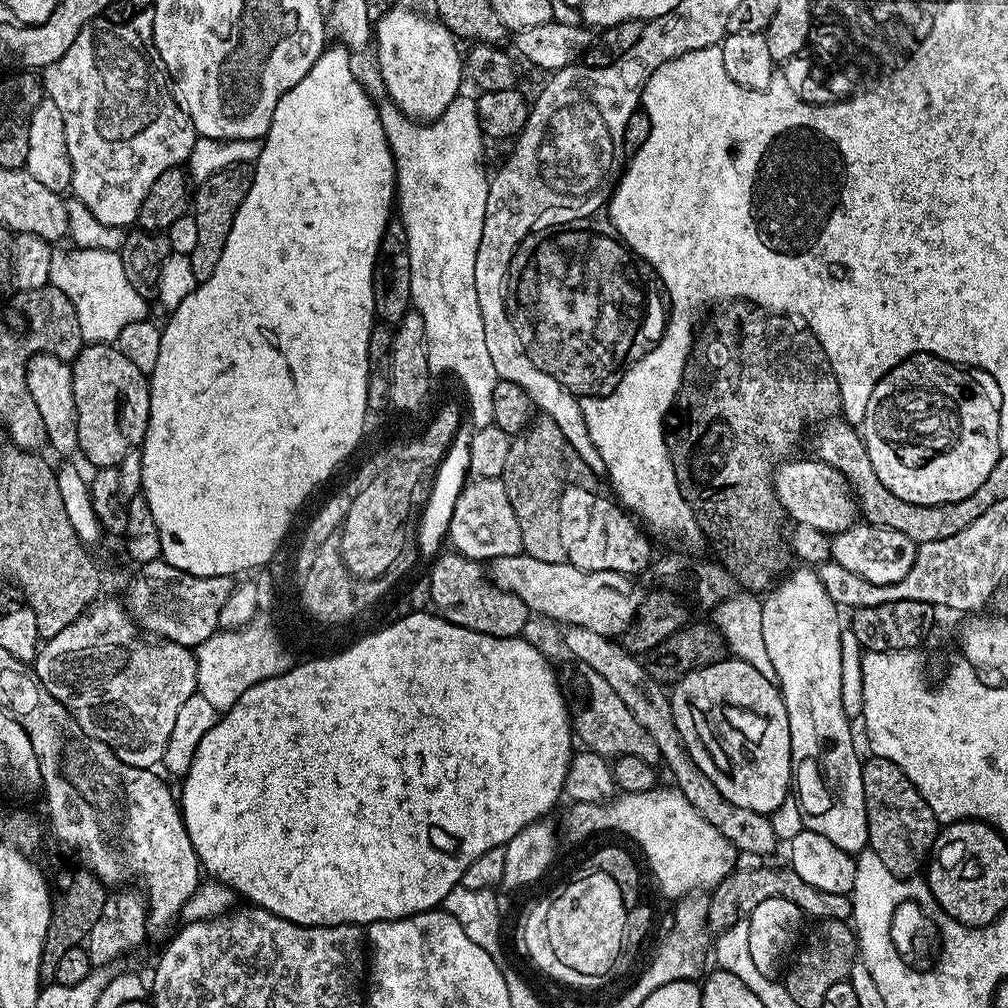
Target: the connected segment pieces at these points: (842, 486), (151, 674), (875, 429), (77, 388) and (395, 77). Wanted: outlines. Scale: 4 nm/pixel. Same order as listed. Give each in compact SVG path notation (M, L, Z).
M818 458L792 459L777 463L772 474L772 489L776 491L776 497L787 519L789 516L792 522L814 526L816 530L827 534L844 532L857 523L856 497L842 473Z
M103 600L93 603L84 615L66 626L66 630L41 643L34 661L34 676L55 700L66 706L87 736L111 748L123 764L155 769L164 759L178 710L182 710L186 698L197 695L196 653L163 638L152 642L156 644L147 644L127 607L121 601L119 604L116 600Z
M916 352L874 386L862 435L874 474L890 494L915 504L970 498L1002 455L1000 406L990 374Z
M85 343L71 365L79 455L84 455L93 469L115 468L144 443L150 410L149 377L112 344Z
M393 6L381 16L384 17L380 21L377 19L374 24L374 48L376 46L376 60L380 63L380 80L388 91L387 99L405 116L417 122L435 120L444 113L446 106L450 106L450 102L461 95L460 83L466 80L466 64L462 52L456 49L457 37L439 19L414 9Z

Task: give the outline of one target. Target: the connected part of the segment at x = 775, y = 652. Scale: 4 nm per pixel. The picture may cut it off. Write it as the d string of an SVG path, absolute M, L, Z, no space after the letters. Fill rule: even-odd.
M800 566L797 572L790 572L787 573L788 580L781 579L763 597L762 638L766 642L766 651L770 653L775 683L784 699L790 722L794 792L800 801L807 831L830 838L830 842L840 850L859 854L868 848L868 819L862 790L862 756L856 753L856 744L852 741L853 721L842 706L842 612L826 592L826 586L822 586L819 571Z

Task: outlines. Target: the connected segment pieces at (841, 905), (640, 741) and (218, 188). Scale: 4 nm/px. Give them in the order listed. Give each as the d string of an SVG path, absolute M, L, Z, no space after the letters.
M791 866L784 868L744 868L733 870L723 881L711 889L708 906L708 927L717 933L725 932L731 924L752 915L754 906L766 902L766 898L786 898L798 906L805 917L816 916L817 921L847 921L852 914L851 899L845 894L826 894L826 890L814 890Z
M580 664L580 672L572 672L566 680L566 692L570 697L570 712L572 715L572 727L585 749L596 752L605 758L617 756L629 756L630 758L642 758L647 764L655 765L660 760L660 751L646 726L630 714L626 702L618 698L614 686L602 678L590 666Z
M247 167L227 168L218 174L210 174L210 178L199 181L194 199L190 204L190 212L198 226L198 243L192 251L194 278L199 282L214 274L214 266L218 258L222 258L222 250L226 246L226 238L230 238L230 226L234 226L234 214L238 214L238 206L246 198L252 185L252 172Z

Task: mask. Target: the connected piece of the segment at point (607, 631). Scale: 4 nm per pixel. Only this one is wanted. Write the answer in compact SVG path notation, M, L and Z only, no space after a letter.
M521 554L507 556L491 561L487 565L491 583L503 592L514 594L522 598L529 613L545 615L557 622L571 626L582 626L586 630L594 630L594 634L602 634L613 638L621 637L628 629L631 629L635 619L640 614L640 606L644 603L645 593L640 593L640 588L635 584L631 575L623 572L611 572L610 570L578 570L578 566L562 562L538 562L537 559Z

